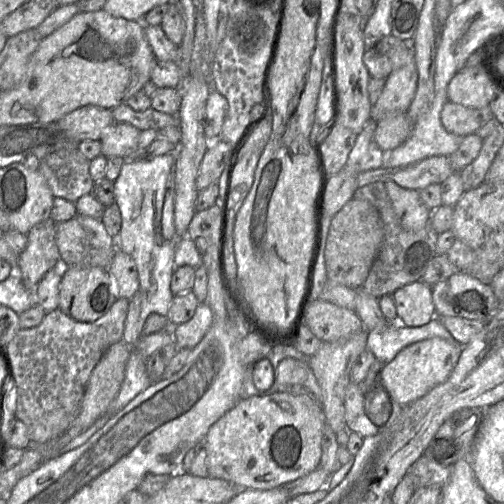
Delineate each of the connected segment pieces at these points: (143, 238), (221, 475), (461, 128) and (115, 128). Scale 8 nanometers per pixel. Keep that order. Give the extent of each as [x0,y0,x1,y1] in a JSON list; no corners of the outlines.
[[114,153,203,345],[204,392,325,488],[440,102,494,137],[99,122,140,158]]

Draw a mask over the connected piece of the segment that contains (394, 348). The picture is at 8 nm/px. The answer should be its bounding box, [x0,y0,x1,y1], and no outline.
[366,315,454,364]

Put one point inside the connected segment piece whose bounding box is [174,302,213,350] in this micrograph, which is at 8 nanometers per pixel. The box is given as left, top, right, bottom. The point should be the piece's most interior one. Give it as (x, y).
(188, 334)

